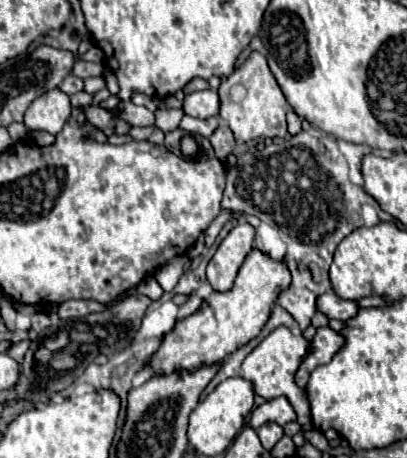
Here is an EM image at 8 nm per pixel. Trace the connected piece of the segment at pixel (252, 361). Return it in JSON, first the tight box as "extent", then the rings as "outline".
{"extent":[240,327,310,425],"outline":[[[276,327],[266,339],[262,339],[250,351],[250,355],[244,359],[242,371],[240,371],[240,375],[254,385],[254,391],[260,397],[264,397],[264,399],[274,399],[280,395],[288,397],[296,411],[296,417],[298,417],[296,421],[300,425],[310,423],[310,403],[308,403],[304,389],[300,389],[294,383],[294,373],[298,371],[298,361],[302,361],[302,357],[306,355],[306,345],[308,345],[308,341],[302,335],[294,335],[288,327]]]}

